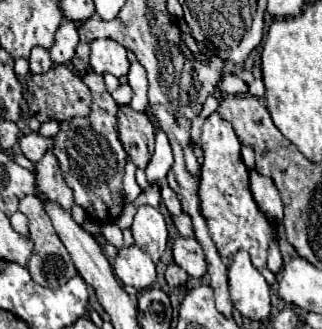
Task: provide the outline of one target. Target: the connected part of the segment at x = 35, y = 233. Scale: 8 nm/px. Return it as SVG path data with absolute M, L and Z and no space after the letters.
M36 194L26 196L20 200L20 212L28 216L30 220L30 236L34 240L34 250L32 250L32 258L28 262L28 270L34 282L38 282L40 286L48 286L48 288L56 288L62 286L64 282L68 282L72 276L76 276L76 266L72 264L72 258L66 250L66 246L60 242L54 226L50 224L48 214L44 212L44 206L40 202L40 198Z

